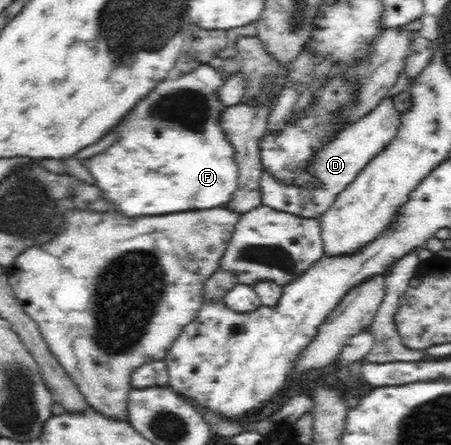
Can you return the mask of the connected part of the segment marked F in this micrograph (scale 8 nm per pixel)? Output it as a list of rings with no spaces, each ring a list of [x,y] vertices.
[[[217,63],[202,64],[185,74],[165,77],[157,88],[137,104],[137,108],[117,126],[117,142],[84,164],[96,180],[104,200],[125,216],[161,216],[185,211],[221,207],[231,201],[238,187],[238,164],[235,149],[220,127],[220,112],[227,106],[219,103],[216,90],[226,77]]]

